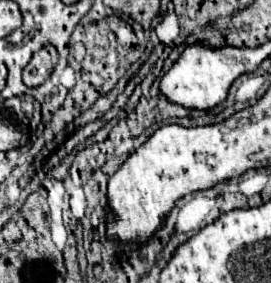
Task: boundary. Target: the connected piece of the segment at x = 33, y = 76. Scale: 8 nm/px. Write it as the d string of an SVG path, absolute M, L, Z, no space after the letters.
M54 46L40 48L32 56L32 60L26 64L24 72L22 72L24 84L26 86L40 86L40 84L44 84L50 78L56 62L58 62L58 54L56 54Z

